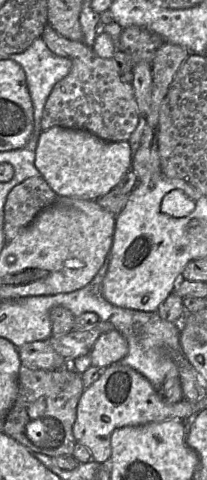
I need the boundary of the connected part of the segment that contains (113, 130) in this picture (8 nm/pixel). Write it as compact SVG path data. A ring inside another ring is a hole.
M48 24L41 39L54 54L72 62L70 72L55 84L46 101L42 131L60 126L87 130L105 141L128 141L138 125L140 112L133 85L120 79L119 66L113 57L99 57L91 47L61 36Z

